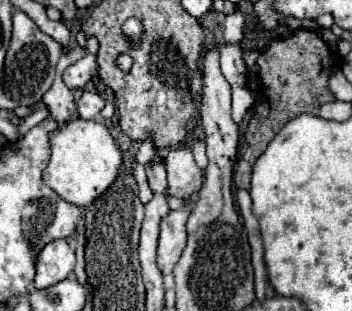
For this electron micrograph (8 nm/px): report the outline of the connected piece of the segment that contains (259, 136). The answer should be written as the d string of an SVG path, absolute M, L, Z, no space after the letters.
M297 30L293 36L283 40L271 40L271 44L259 56L259 78L265 86L263 102L255 110L253 120L245 132L245 142L241 146L241 158L237 162L237 174L233 174L237 188L249 188L251 168L255 160L263 154L273 136L295 116L299 114L319 114L319 106L335 100L329 92L329 76L331 76L331 58L327 44L313 30Z

